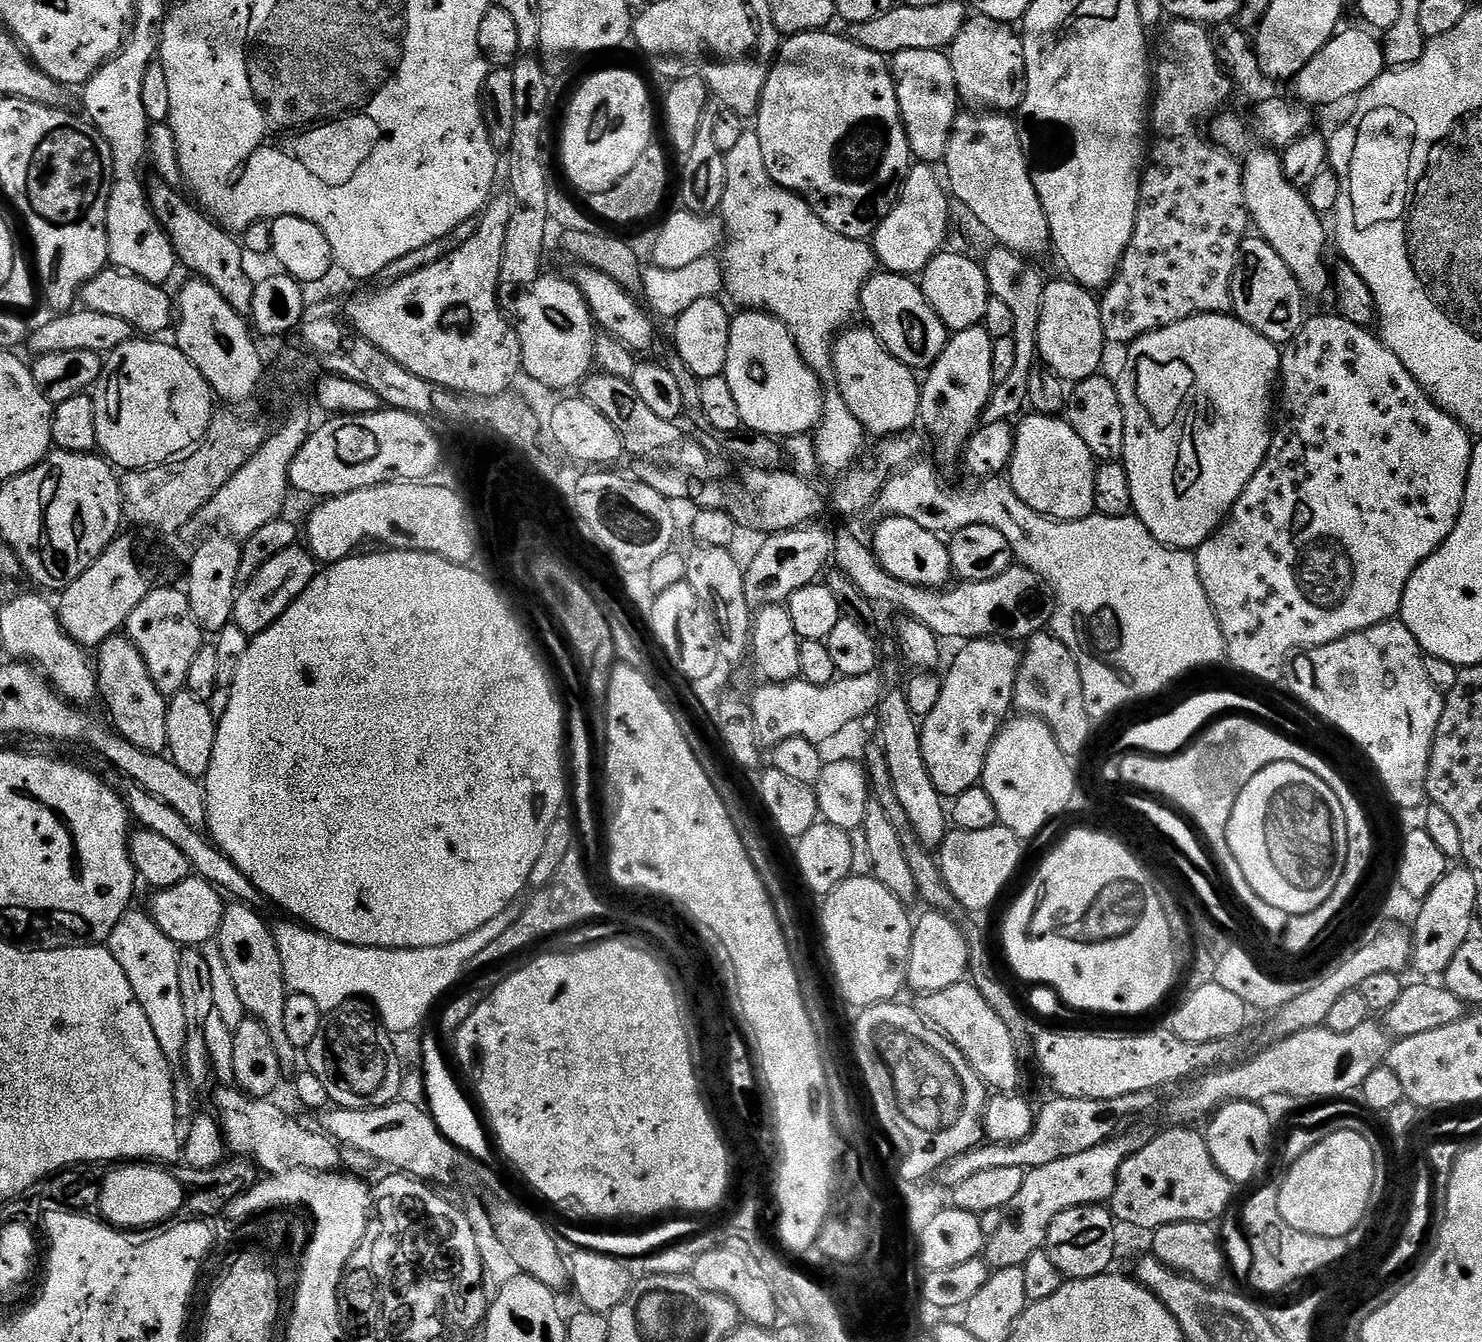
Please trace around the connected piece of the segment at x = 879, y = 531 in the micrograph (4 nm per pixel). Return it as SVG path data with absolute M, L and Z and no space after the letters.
M885 516L879 522L881 524L872 532L870 547L876 553L876 561L887 572L894 574L894 578L923 588L940 588L953 579L948 545L937 533L901 516Z

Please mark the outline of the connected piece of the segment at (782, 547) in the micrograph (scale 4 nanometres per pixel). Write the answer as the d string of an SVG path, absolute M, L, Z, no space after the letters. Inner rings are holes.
M813 522L803 528L791 528L785 532L773 532L768 540L752 556L744 568L744 592L753 606L783 605L794 590L815 584L829 567L835 551L833 529L823 528L823 523Z

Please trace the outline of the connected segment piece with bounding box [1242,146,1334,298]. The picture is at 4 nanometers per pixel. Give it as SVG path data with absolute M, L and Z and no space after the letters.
M1256 146L1250 152L1242 160L1242 186L1251 227L1261 240L1276 251L1278 258L1290 266L1305 297L1326 295L1333 287L1334 276L1330 268L1328 272L1328 264L1324 261L1328 240L1330 244L1330 232L1329 229L1328 232L1324 229L1324 224L1320 221L1323 220L1321 213L1315 212L1307 195L1288 181L1281 153L1277 149Z

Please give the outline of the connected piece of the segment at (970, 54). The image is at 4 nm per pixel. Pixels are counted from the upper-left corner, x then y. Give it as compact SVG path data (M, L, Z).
M973 15L964 21L958 38L954 38L950 55L956 85L965 105L1001 114L1019 109L1024 97L1024 41L1015 27Z

